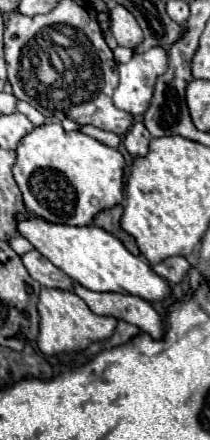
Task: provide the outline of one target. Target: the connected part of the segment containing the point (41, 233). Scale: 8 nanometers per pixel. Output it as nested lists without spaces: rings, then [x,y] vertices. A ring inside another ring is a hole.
[[[17,213],[17,231],[53,265],[65,271],[73,281],[91,291],[113,291],[143,297],[145,301],[163,301],[169,295],[169,285],[147,263],[131,255],[123,243],[97,225],[73,227],[49,223],[33,213]]]

